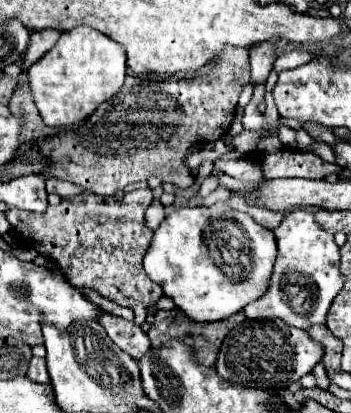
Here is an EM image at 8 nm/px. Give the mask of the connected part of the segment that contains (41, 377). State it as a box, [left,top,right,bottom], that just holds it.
[28,358,48,384]

